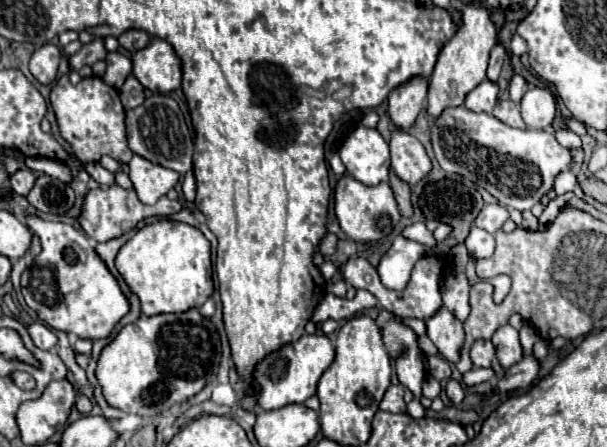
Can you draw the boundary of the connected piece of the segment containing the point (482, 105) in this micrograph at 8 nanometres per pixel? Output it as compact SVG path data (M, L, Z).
M484 79L478 87L474 87L474 91L470 91L466 95L466 101L464 101L464 107L468 107L470 111L486 111L490 113L494 103L498 101L498 93L500 93L500 87L498 83L490 83L490 79Z

